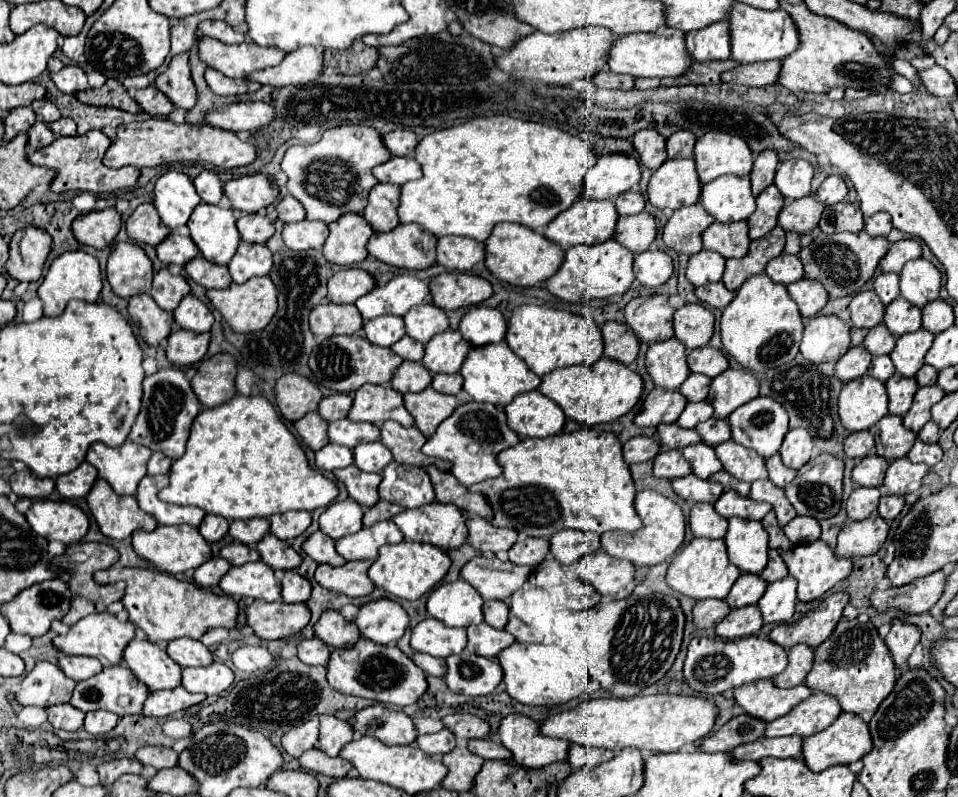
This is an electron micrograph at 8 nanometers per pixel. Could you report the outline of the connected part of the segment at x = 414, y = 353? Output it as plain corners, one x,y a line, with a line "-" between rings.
405,335
403,339
399,339
393,347
391,347
391,351
395,351
399,357
423,357
423,353
425,353
425,345
423,343
419,343
419,341
413,341
413,337
409,337
409,335

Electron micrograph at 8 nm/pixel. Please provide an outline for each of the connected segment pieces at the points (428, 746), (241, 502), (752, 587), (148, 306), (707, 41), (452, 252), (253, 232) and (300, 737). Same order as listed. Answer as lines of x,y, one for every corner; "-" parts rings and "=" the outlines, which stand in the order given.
441,729
439,733
433,733
433,735
419,735
415,743
423,753
445,755
455,747
455,737
449,729
=
235,395
219,407
203,409
193,421
185,455
171,465
169,479
169,487
159,493
163,501
193,505
225,519
271,517
291,509
313,511
339,495
333,481
309,467
299,441
263,395
=
743,573
735,585
731,587
731,593
727,595
727,603
731,609
739,609
739,607
747,607
747,605
755,605
759,601
759,597
765,593
767,583
759,577
759,575
751,575
751,573
=
133,295
129,299
129,315
149,345
163,343
173,331
173,315
157,307
151,295
=
717,21
705,29
685,33
685,45
689,49
689,57
693,61
713,61
713,59
729,59
729,23
=
439,237
437,241
437,263
451,271
469,271
475,263
485,261
485,243
473,241
471,237
=
263,213
239,217
237,229
241,233
241,239
247,243
267,243
267,239
275,233
275,225
=
313,717
311,721
303,723
301,727
287,731
281,737
281,745
291,757
301,757
301,753
305,753
317,745
317,739
319,739
319,719

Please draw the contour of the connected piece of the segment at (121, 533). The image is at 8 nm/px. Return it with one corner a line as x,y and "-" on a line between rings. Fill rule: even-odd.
97,479
85,499
101,533
109,539
127,539
137,529
153,531
157,527
157,521
141,511
135,497
117,495
105,479

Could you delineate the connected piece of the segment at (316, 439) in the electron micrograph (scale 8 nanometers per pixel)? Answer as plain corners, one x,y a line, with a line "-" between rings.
313,411
313,413
307,413
303,419
299,419
295,423
295,429
307,447
311,447
313,451
319,451
321,447
325,447
329,443
327,425
329,423
325,423
321,419
321,415
317,411

